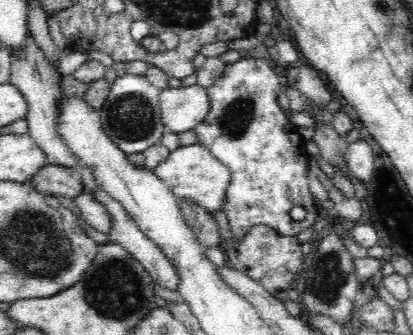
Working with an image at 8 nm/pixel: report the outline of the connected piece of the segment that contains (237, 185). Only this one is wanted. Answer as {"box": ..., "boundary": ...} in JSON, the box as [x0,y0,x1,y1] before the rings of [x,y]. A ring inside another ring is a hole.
{"box":[194,57,319,241],"boundary":[[[241,57],[238,61],[228,64],[211,88],[206,89],[209,93],[209,112],[205,120],[194,128],[194,132],[198,144],[209,149],[209,152],[229,169],[230,184],[221,210],[230,225],[231,241],[243,240],[247,230],[257,224],[267,224],[282,236],[297,236],[305,228],[312,227],[319,216],[319,210],[308,185],[310,155],[304,151],[305,141],[297,132],[298,127],[289,120],[277,103],[277,96],[281,94],[283,87],[269,64],[265,59]],[[295,206],[307,209],[305,220],[296,222],[291,218],[290,212]]]}

